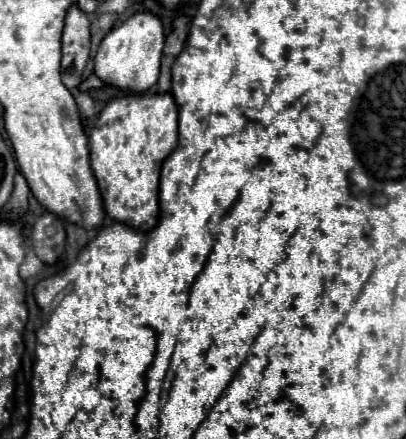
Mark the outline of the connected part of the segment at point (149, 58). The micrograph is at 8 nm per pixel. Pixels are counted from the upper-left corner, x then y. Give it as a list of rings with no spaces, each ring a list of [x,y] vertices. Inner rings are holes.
[[[134,13],[120,27],[114,27],[100,43],[98,57],[94,59],[94,73],[108,87],[122,89],[124,93],[148,93],[160,75],[160,57],[164,47],[162,21],[152,13]]]

